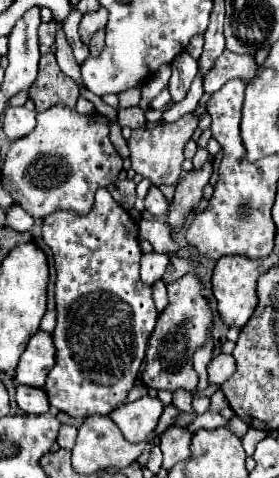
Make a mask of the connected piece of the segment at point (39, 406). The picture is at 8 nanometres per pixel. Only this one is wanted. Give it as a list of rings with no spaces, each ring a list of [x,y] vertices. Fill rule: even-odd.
[[[22,384],[16,386],[16,404],[26,414],[44,414],[44,412],[48,412],[48,406],[50,406],[44,390],[32,388],[32,386],[22,386]]]

